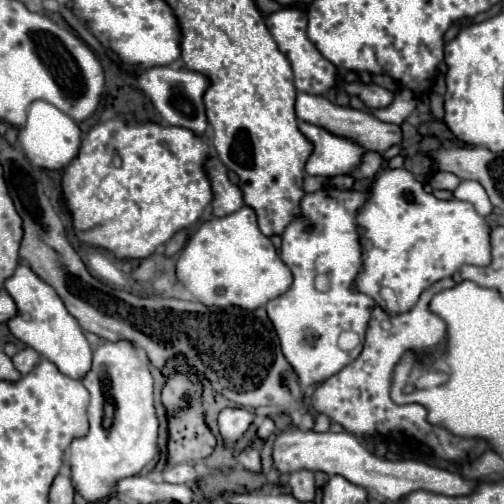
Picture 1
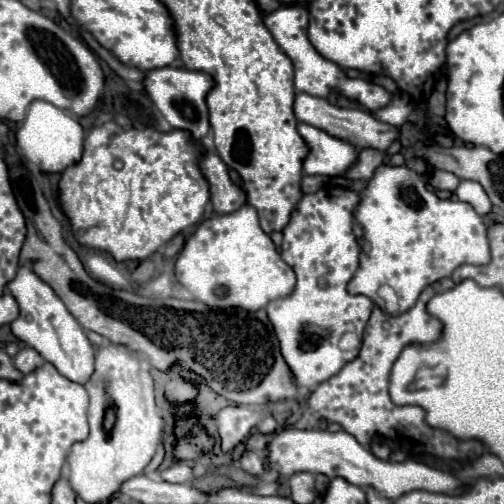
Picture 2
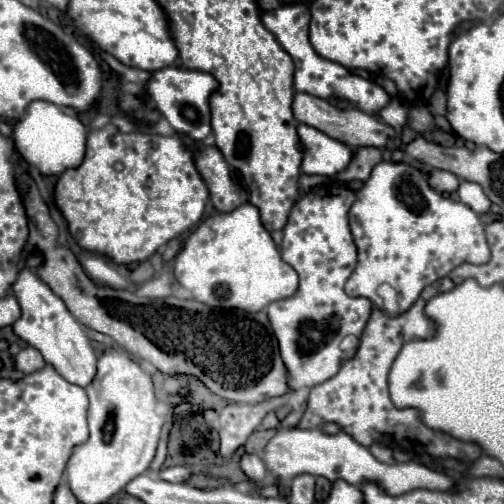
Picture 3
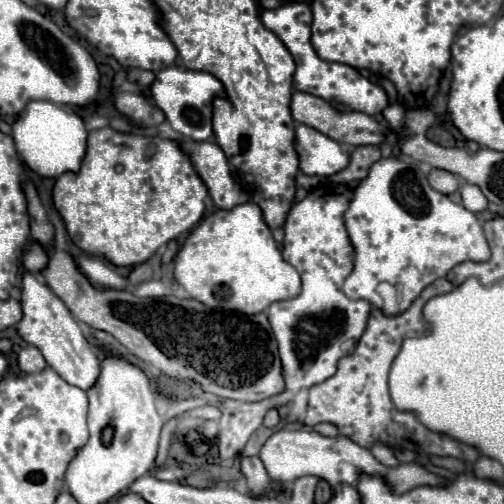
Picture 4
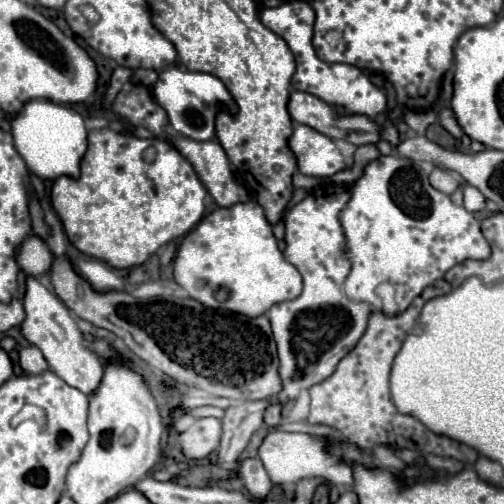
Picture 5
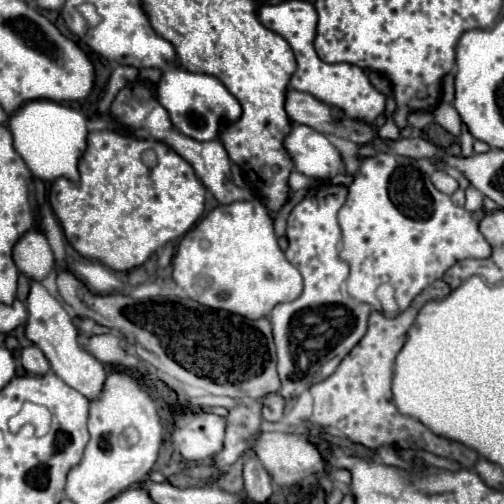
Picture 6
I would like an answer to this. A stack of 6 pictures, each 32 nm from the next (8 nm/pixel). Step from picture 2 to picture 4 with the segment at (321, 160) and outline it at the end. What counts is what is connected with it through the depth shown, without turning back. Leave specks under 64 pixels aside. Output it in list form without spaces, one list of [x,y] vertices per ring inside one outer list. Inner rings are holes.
[[[306,124],[296,126],[296,150],[300,154],[300,170],[308,176],[334,176],[350,162],[350,156],[336,140],[328,140],[326,134]]]

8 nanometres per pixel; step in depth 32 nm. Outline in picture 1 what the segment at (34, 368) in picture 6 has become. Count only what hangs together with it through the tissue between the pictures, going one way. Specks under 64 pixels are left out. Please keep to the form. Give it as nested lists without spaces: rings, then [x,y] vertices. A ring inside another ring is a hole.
[[[24,348],[24,350],[20,350],[18,354],[12,356],[12,362],[14,362],[16,370],[18,370],[22,376],[28,374],[28,372],[38,364],[38,360],[40,360],[40,354],[38,354],[36,350],[32,350],[32,348]]]

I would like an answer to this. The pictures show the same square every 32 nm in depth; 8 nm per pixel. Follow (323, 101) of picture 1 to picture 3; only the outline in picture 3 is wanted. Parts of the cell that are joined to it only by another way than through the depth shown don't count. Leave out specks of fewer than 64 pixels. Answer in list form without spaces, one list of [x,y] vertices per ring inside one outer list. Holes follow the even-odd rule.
[[[298,92],[294,94],[294,104],[292,104],[292,110],[294,110],[294,118],[302,124],[308,124],[308,126],[314,126],[322,132],[326,132],[328,136],[352,146],[352,148],[362,148],[362,146],[374,146],[374,148],[380,148],[384,150],[388,146],[388,140],[392,140],[396,136],[394,128],[388,126],[386,122],[380,122],[376,120],[376,116],[372,114],[366,114],[358,108],[346,108],[346,110],[340,110],[336,106],[332,106],[328,100],[322,100],[322,98],[316,98],[316,96],[310,96],[310,94],[304,94],[304,92]]]

